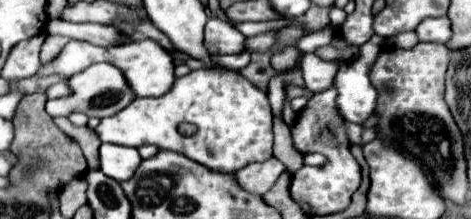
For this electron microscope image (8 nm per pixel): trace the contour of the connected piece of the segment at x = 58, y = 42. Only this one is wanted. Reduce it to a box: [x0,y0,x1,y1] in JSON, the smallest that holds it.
[40,35,70,63]

